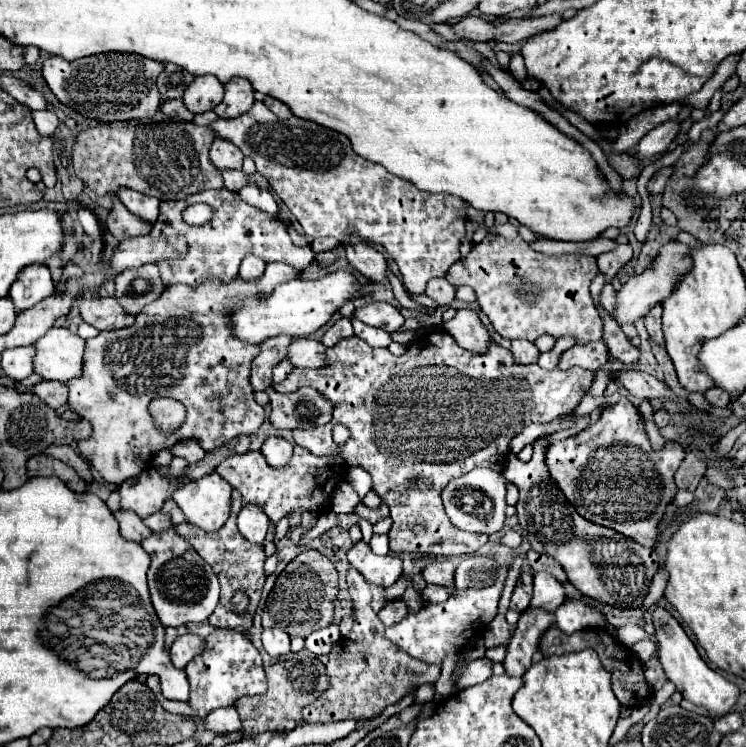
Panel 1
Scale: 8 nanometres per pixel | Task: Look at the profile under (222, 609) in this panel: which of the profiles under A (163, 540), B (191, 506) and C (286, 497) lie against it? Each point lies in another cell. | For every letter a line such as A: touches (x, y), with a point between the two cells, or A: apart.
A: touches (211, 569)
B: touches (227, 518)
C: touches (239, 496)

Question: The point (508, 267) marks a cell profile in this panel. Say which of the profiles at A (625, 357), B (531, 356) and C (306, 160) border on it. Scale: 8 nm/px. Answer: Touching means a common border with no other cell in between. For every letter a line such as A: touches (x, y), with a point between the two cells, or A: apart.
A: touches (601, 319)
B: touches (523, 338)
C: touches (450, 265)

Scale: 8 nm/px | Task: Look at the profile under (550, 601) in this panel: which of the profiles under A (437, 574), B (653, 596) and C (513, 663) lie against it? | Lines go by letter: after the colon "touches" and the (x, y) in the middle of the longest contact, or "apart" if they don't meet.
A: apart
B: apart
C: touches (542, 608)

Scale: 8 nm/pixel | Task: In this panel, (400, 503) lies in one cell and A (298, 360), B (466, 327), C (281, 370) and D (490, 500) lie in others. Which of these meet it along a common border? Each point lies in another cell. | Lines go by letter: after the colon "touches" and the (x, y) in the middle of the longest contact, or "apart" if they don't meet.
A: touches (318, 367)
B: touches (461, 346)
C: touches (285, 377)
D: touches (444, 507)

